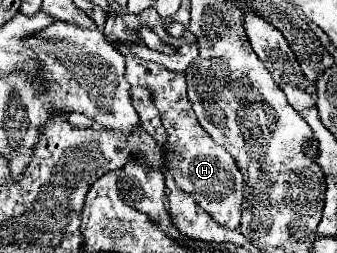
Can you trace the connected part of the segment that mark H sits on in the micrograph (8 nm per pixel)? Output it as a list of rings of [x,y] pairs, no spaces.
[[[126,54],[126,80],[132,86],[142,86],[152,92],[152,104],[158,108],[162,124],[168,132],[168,140],[162,146],[164,166],[172,174],[176,186],[190,194],[204,212],[218,220],[220,226],[230,230],[238,228],[244,200],[242,172],[238,170],[232,154],[224,146],[218,146],[194,118],[194,110],[186,96],[184,72],[174,72],[156,62],[146,62],[138,56]]]

